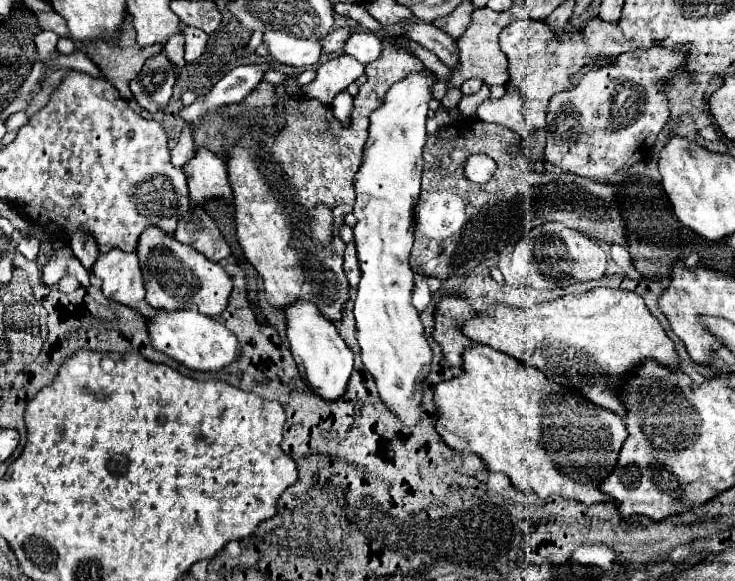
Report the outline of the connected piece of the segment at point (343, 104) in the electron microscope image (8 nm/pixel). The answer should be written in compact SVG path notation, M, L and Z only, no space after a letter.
M338 93L332 101L334 107L334 117L340 119L342 123L348 123L350 111L352 111L352 95L350 93Z

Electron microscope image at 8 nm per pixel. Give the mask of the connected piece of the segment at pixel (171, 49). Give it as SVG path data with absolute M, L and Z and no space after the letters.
M178 33L178 35L170 37L170 41L164 45L164 53L174 67L182 69L186 65L186 61L184 61L184 35Z

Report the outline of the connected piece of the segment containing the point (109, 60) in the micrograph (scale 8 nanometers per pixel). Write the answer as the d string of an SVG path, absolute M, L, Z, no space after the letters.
M128 21L128 29L124 29L124 37L120 37L120 45L116 45L116 49L108 49L108 45L88 45L86 49L88 57L102 71L102 77L112 81L112 85L120 91L120 97L126 101L132 97L128 83L140 73L144 61L160 51L162 45L152 45L148 49L140 49L136 45L132 21Z

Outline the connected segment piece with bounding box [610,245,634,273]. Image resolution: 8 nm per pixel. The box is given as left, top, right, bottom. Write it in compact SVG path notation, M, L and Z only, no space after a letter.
M610 245L610 251L612 251L612 259L626 271L626 273L632 273L634 267L630 263L630 255L626 251L624 245Z

